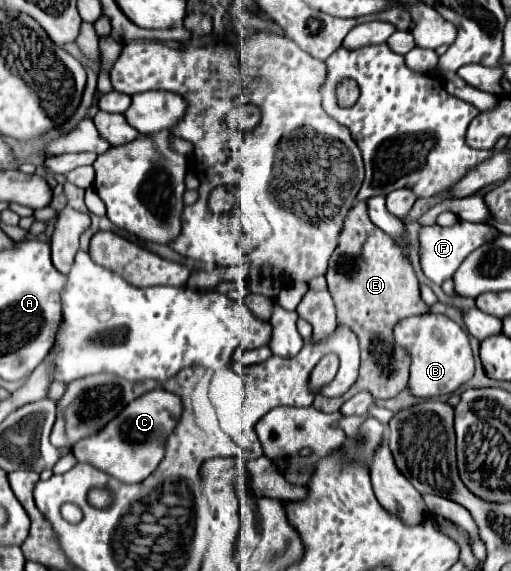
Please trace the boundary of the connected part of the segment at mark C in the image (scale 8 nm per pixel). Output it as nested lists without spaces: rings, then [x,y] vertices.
[[[153,389],[147,395],[133,399],[101,431],[77,441],[71,447],[71,453],[77,457],[77,461],[91,463],[123,483],[141,483],[163,459],[163,443],[181,419],[181,411],[181,399],[175,393]]]

